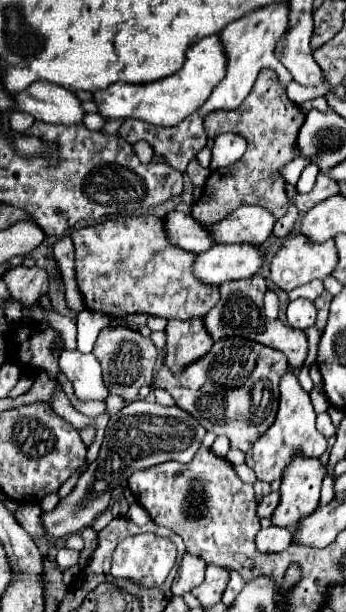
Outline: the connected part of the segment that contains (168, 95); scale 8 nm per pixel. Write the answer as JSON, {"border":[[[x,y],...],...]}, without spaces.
{"border":[[[215,33],[189,47],[181,71],[153,83],[133,85],[133,83],[117,81],[103,91],[95,91],[95,103],[99,105],[99,113],[105,119],[133,117],[161,127],[171,127],[181,123],[191,113],[195,113],[211,97],[211,91],[221,83],[223,75],[227,75],[227,53],[223,51],[221,35]]]}

